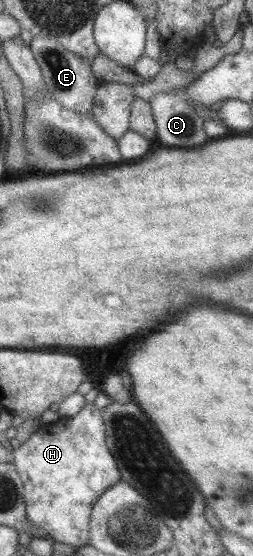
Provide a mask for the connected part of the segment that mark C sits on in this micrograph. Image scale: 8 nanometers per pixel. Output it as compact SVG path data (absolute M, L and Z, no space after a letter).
M156 92L148 104L155 122L156 140L164 146L190 149L211 139L202 118L174 92Z

